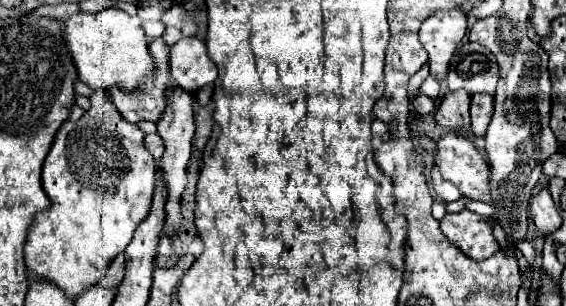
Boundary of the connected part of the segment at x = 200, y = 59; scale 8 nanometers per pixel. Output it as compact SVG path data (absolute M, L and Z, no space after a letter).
M197 37L181 39L169 53L171 77L179 89L195 93L217 79L217 67L207 55L207 47Z

